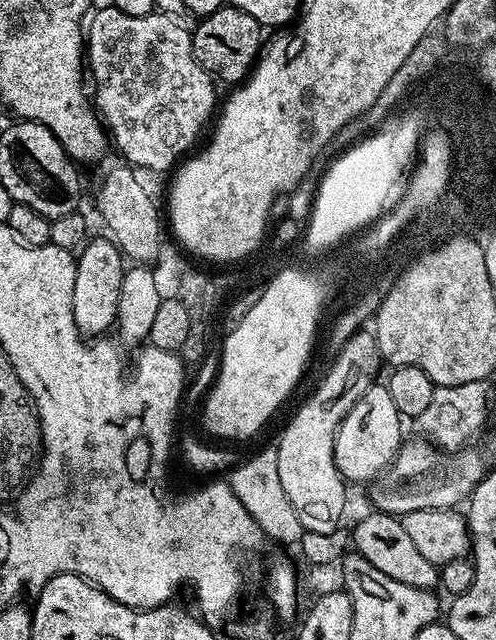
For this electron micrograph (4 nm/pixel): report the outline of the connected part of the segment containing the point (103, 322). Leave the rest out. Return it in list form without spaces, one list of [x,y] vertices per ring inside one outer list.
[[[105,235],[95,237],[86,240],[76,258],[75,291],[71,295],[73,324],[89,339],[100,338],[102,335],[108,334],[105,333],[108,329],[110,332],[116,326],[119,287],[123,287],[127,268],[126,258],[112,239]]]

